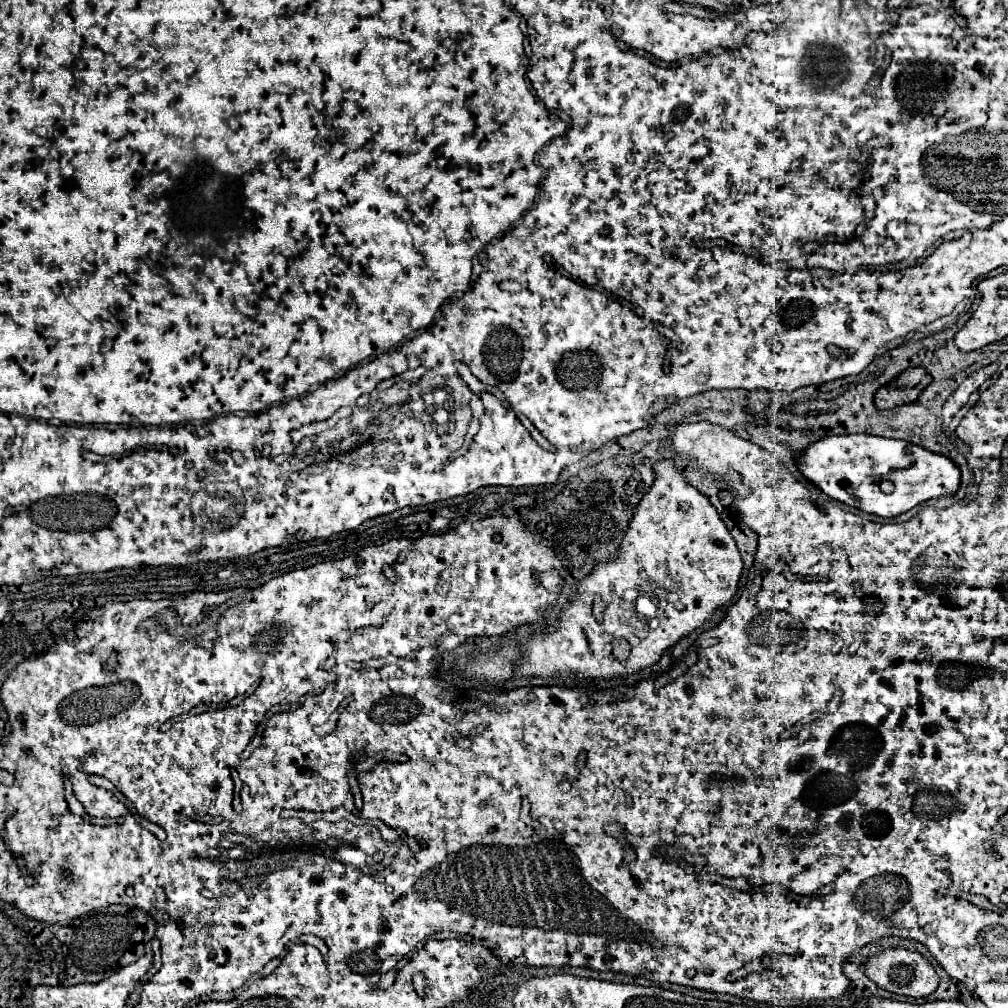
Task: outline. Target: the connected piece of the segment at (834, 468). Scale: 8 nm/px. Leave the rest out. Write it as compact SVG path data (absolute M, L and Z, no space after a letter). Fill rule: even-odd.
M870 434L828 436L812 442L800 456L796 456L796 464L800 472L830 498L882 518L900 516L920 502L954 494L960 484L960 470L946 456L928 452L904 440L878 438ZM884 480L894 484L892 494L884 494L880 490L880 482Z

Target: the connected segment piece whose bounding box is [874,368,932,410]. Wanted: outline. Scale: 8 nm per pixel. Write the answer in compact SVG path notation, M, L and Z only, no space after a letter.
M908 368L876 392L874 404L878 410L888 410L888 408L896 408L902 404L910 404L920 396L920 392L930 382L932 382L932 376L924 368Z

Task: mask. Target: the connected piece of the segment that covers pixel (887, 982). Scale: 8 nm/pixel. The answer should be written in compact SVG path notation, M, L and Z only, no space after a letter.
M884 948L878 954L870 956L864 964L864 974L880 988L900 996L912 996L912 998L930 996L940 984L940 978L934 972L932 964L920 952L906 950L906 948Z

